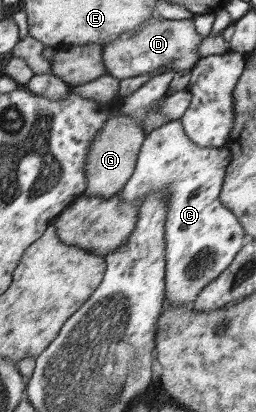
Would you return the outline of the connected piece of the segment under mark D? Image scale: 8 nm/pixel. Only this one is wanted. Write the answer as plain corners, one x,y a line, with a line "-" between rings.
150,16
148,21
137,29
108,39
103,48
104,68
108,75
118,81
146,75
160,68
162,73
168,70
191,70
200,59
196,48
202,42
202,38
204,37
196,31
193,18
174,20

